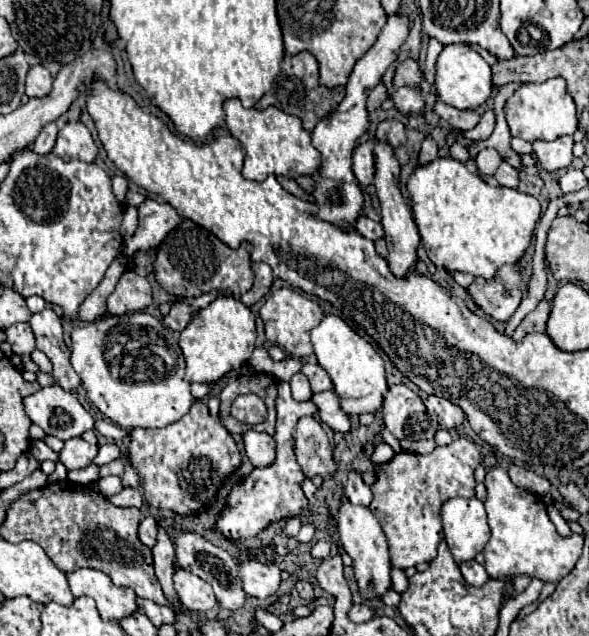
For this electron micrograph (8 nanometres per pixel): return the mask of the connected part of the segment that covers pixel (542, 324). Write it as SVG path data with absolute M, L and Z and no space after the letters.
M547 300L539 302L539 306L527 314L523 318L523 322L517 326L515 334L513 334L513 340L521 342L529 332L545 332L547 328L547 320L549 320L549 314L551 314L551 304Z

